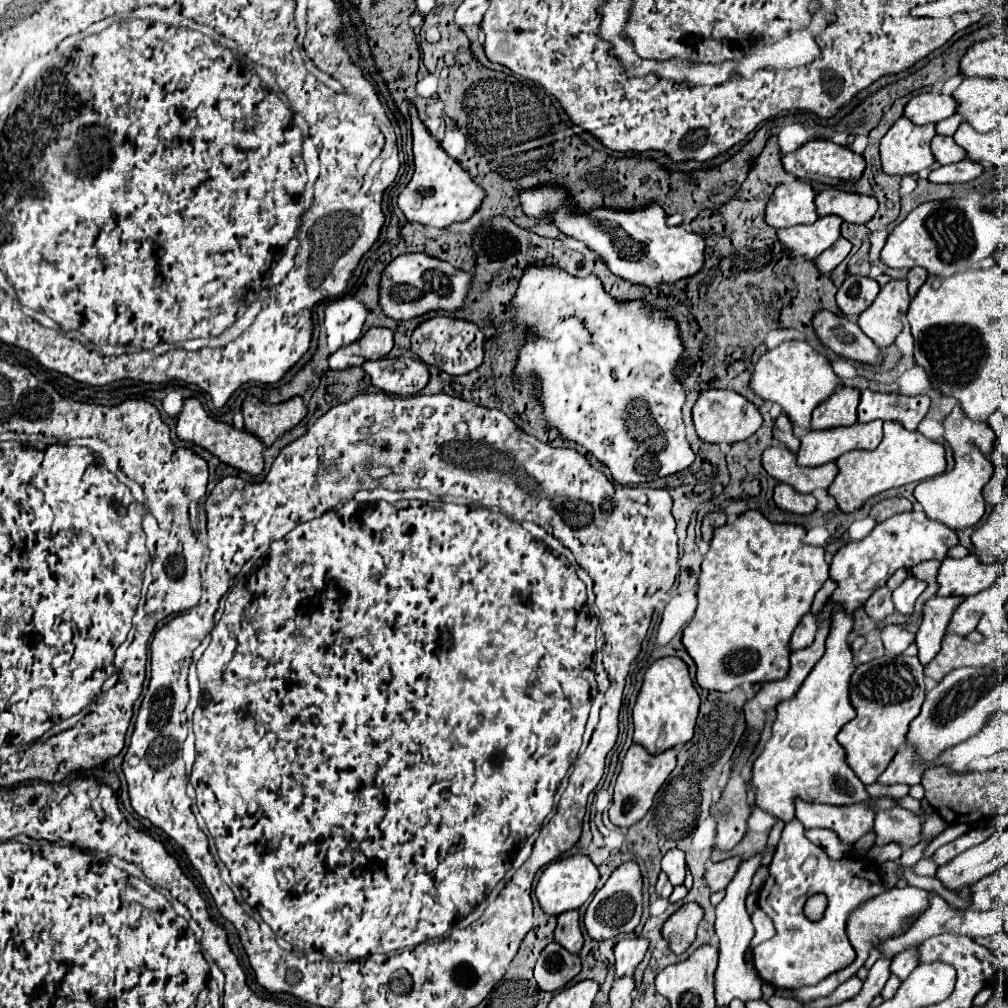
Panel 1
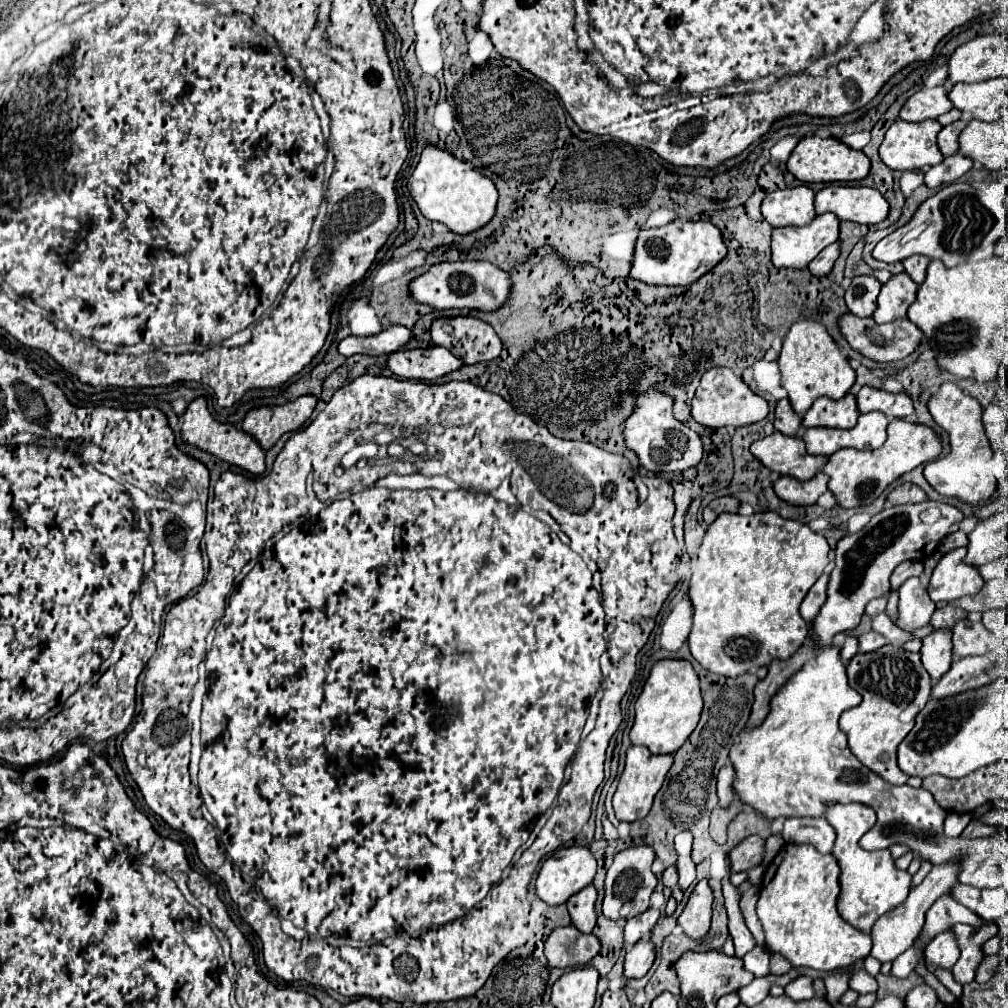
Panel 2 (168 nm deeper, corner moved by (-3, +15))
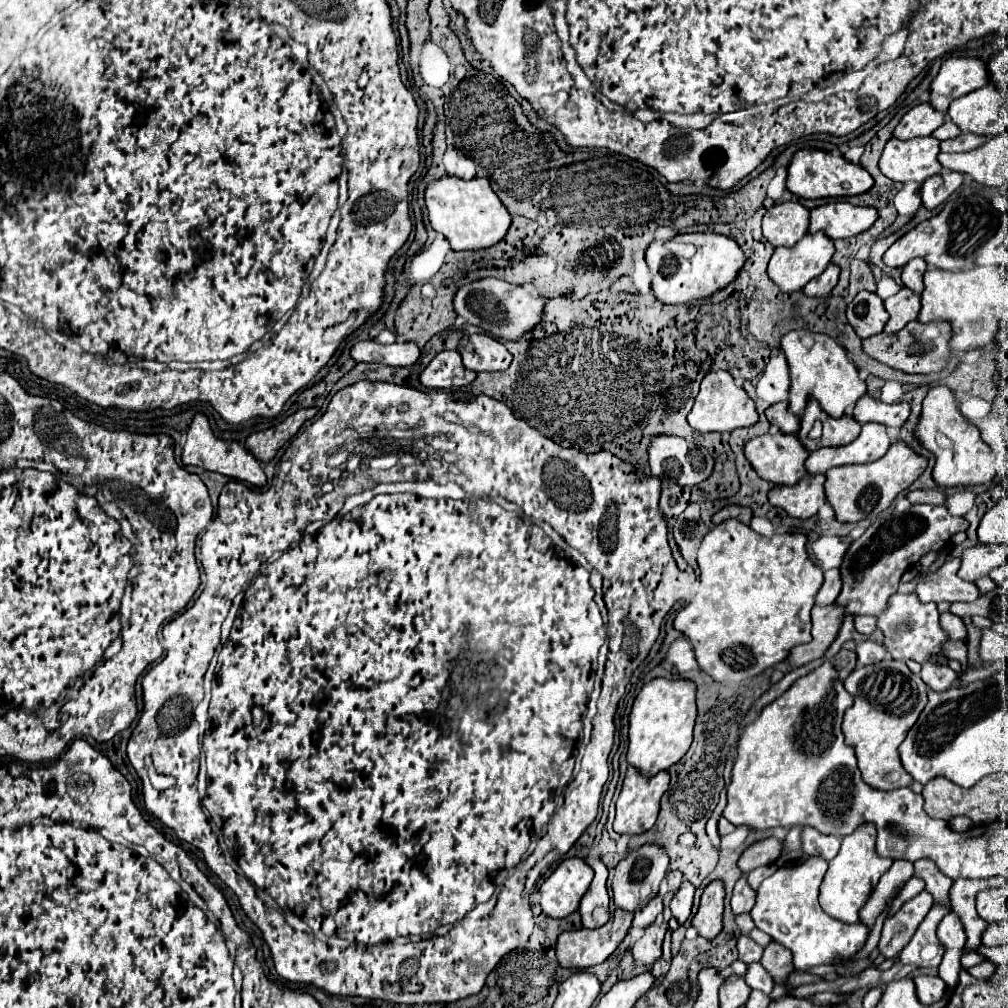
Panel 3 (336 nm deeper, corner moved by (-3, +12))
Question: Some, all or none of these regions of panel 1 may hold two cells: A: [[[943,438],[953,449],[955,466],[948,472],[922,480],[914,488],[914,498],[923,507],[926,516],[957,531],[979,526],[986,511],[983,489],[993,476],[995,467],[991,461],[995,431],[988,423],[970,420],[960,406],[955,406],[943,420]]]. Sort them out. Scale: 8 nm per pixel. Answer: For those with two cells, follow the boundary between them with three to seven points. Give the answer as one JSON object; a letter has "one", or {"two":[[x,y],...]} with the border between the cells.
{"A":"one"}

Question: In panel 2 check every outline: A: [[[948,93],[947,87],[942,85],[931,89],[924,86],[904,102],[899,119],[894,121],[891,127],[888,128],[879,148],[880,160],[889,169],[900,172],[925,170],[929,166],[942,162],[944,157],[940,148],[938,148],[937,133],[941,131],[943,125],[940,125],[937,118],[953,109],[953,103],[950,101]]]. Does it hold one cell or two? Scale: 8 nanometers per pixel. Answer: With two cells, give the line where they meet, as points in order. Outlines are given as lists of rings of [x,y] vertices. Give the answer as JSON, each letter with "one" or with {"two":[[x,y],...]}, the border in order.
{"A":{"two":[[899,118],[910,121],[927,118],[936,119]]}}

